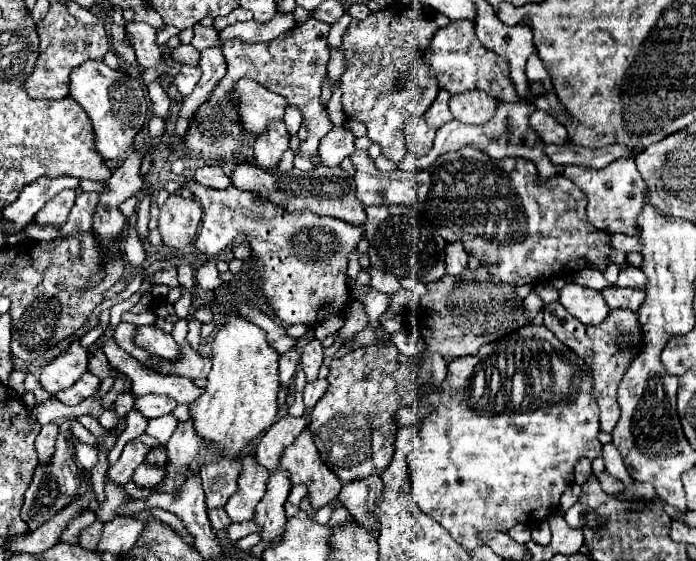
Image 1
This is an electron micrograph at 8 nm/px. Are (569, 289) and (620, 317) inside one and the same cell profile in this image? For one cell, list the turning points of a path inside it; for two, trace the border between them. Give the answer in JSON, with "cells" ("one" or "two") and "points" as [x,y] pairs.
{"cells":"two","points":[[558,301],[582,324],[600,324],[600,322],[606,319],[611,309]]}

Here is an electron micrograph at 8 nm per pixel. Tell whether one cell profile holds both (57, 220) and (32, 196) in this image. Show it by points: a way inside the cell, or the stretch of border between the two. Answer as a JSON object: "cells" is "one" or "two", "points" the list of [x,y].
{"cells":"two","points":[[34,221],[35,215],[49,201],[53,201],[57,195],[60,195],[60,192],[67,189],[75,190]]}

